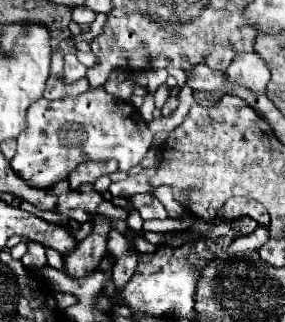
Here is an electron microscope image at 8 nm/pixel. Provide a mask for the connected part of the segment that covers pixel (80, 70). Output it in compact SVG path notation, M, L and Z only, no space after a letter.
M67 54L65 56L65 74L63 74L63 82L65 84L73 84L81 78L85 78L87 74L87 68L77 60L75 54Z

